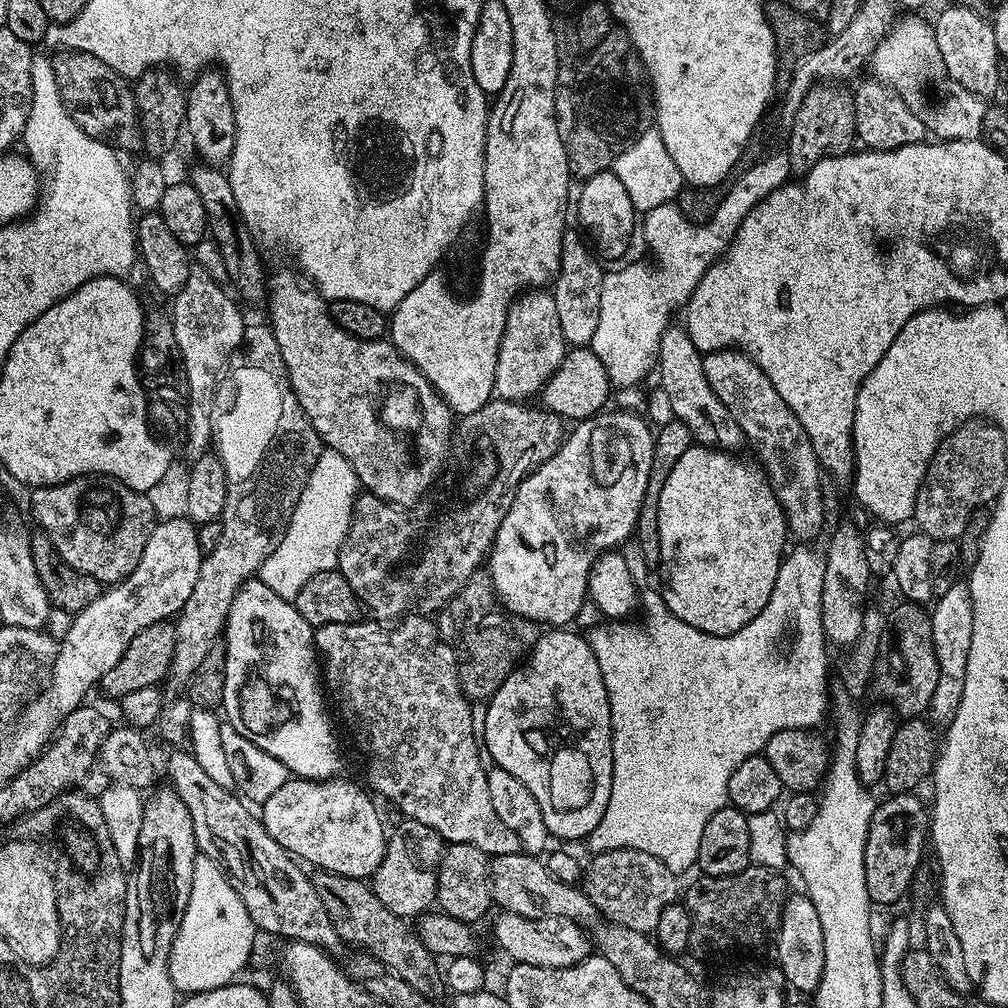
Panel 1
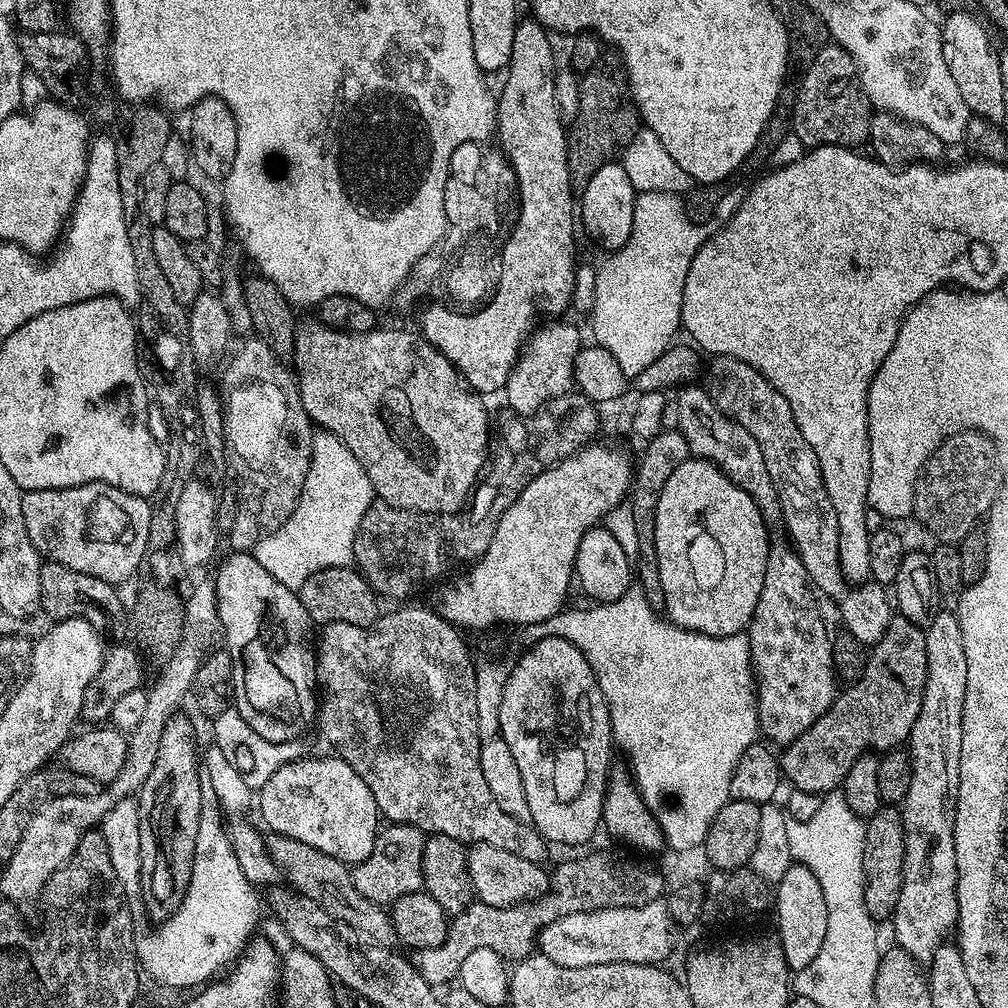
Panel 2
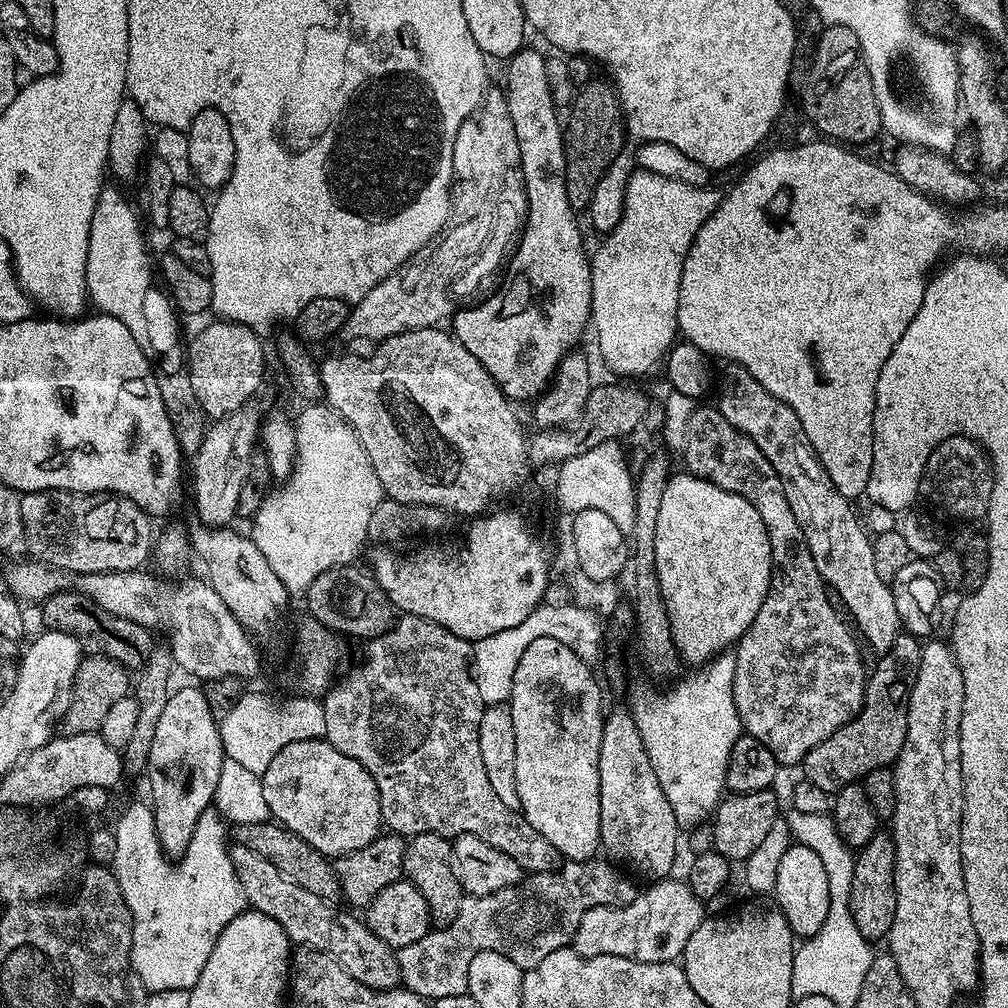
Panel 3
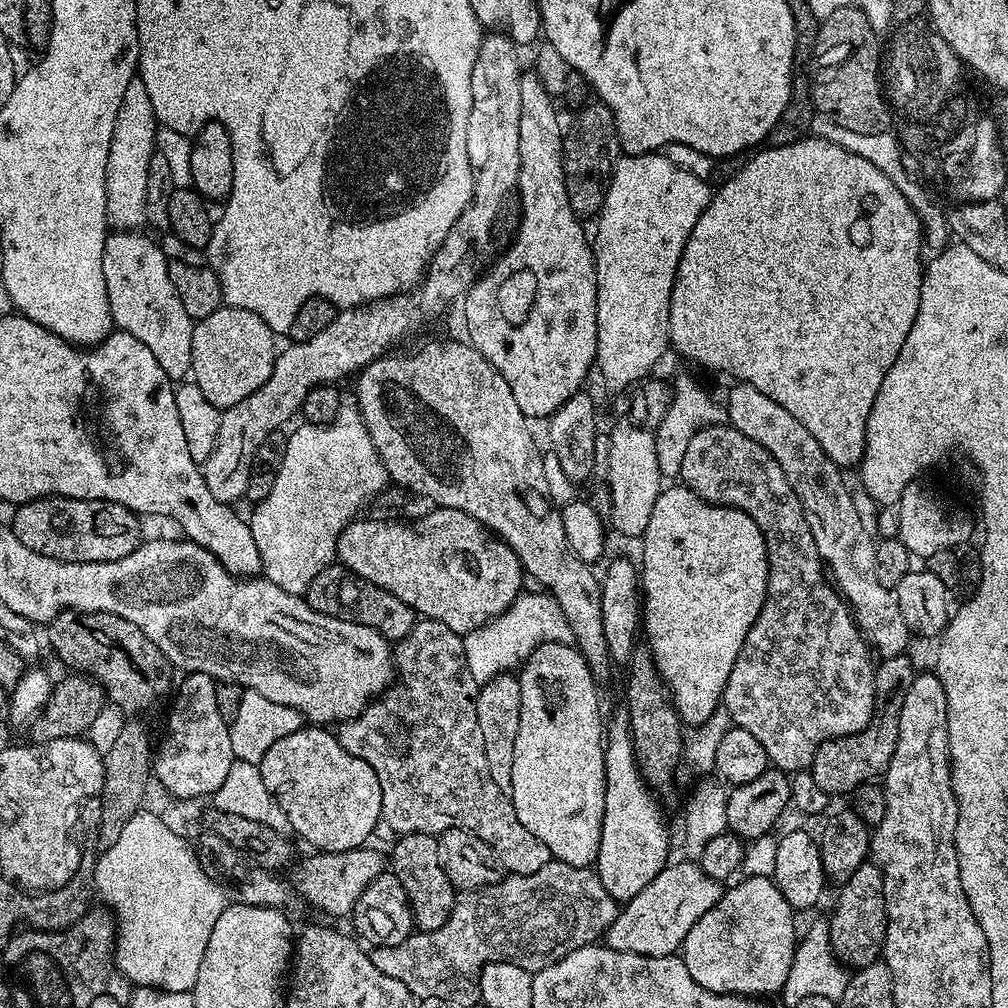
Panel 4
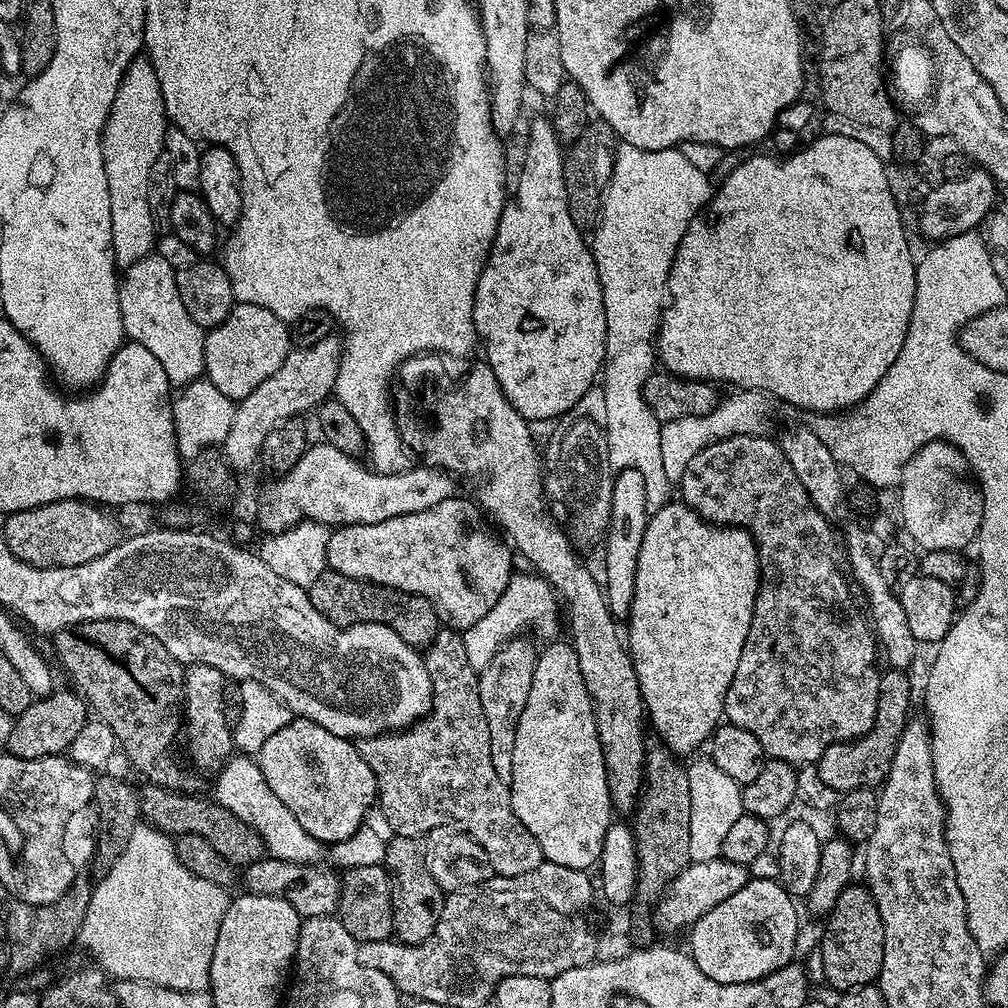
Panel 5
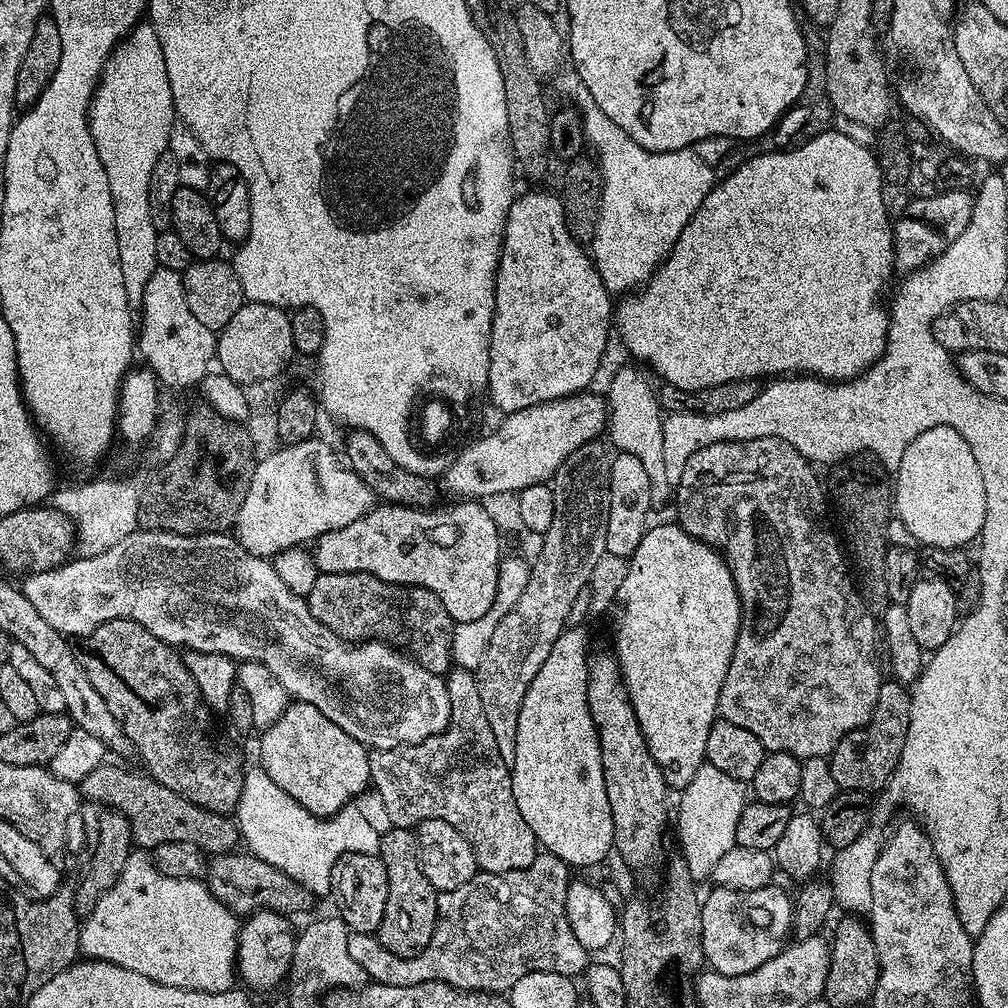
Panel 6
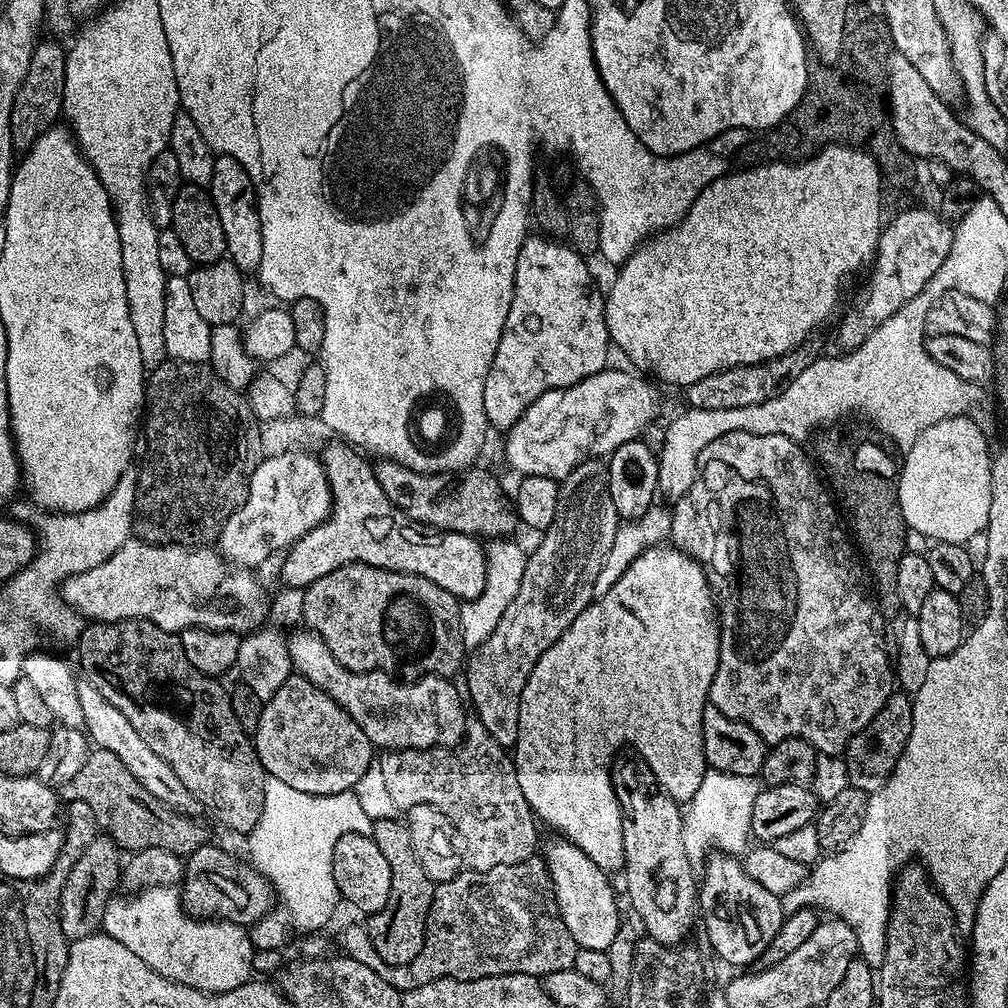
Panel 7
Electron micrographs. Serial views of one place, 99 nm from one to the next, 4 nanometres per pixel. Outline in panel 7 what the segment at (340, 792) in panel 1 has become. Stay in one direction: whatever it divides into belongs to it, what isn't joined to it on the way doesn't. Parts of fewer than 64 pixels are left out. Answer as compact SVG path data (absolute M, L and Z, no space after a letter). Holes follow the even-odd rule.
M292 674L272 697L264 701L262 718L254 733L254 743L265 773L271 779L286 782L286 786L294 786L294 790L302 790L302 794L353 791L362 774L374 762L374 746L366 734L362 734L358 722L354 722L354 718L350 718L344 708L299 674Z

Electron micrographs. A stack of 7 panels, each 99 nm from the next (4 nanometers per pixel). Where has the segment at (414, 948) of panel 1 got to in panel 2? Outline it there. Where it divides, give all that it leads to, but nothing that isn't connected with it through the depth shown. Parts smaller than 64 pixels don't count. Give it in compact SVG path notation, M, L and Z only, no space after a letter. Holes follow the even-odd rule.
M277 832L265 835L264 845L277 873L283 879L285 876L299 895L314 901L333 920L350 925L354 931L367 936L375 944L392 946L397 943L391 915L381 905L370 902L370 898L362 898L354 886L349 865L338 858L330 858L330 854L322 854L322 850L314 850L314 846L306 846L306 842L298 842L298 838L286 838Z

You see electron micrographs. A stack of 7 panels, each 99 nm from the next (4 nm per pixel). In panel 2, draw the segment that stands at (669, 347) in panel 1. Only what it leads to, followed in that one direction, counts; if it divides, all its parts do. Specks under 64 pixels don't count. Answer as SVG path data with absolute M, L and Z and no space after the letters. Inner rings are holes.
M681 387L674 396L677 410L675 427L686 438L689 453L697 460L709 460L719 472L730 478L730 482L734 482L734 486L746 490L746 494L754 498L769 525L779 525L782 520L780 495L770 478L770 470L766 470L766 458L762 458L758 442L754 442L754 434L750 434L750 430L737 420L722 414L703 387L694 387Z

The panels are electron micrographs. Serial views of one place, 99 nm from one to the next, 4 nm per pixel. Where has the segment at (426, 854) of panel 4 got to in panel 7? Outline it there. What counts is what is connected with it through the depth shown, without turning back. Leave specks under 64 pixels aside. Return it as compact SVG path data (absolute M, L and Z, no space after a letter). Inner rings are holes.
M403 819L375 821L371 838L390 865L392 889L386 906L367 917L366 927L370 941L376 940L374 949L378 950L383 962L388 962L390 966L402 966L416 958L422 950L434 885L430 878L426 878L426 870L420 872L421 868L416 868L418 858L414 854L414 846L410 846L410 830Z

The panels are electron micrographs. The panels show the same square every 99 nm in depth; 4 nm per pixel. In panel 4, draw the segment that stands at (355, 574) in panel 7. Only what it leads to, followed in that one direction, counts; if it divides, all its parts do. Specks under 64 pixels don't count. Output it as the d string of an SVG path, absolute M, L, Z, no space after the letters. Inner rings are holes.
M343 566L322 570L322 574L318 574L314 582L310 582L306 599L314 610L327 616L339 616L342 620L352 620L356 624L370 626L390 642L405 640L418 619L415 610L406 602L402 602L402 598L394 598L390 590L374 586Z

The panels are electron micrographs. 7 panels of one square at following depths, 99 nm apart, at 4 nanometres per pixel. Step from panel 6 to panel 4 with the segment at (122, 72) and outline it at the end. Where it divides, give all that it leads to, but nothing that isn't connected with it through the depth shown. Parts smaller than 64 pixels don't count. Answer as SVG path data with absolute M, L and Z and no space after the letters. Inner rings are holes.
M133 78L130 86L126 86L126 94L122 94L122 106L118 106L114 138L110 138L110 154L106 158L106 210L109 225L117 232L135 232L148 224L146 174L150 170L150 158L156 153L157 127L150 94L146 94L146 86L140 79Z

